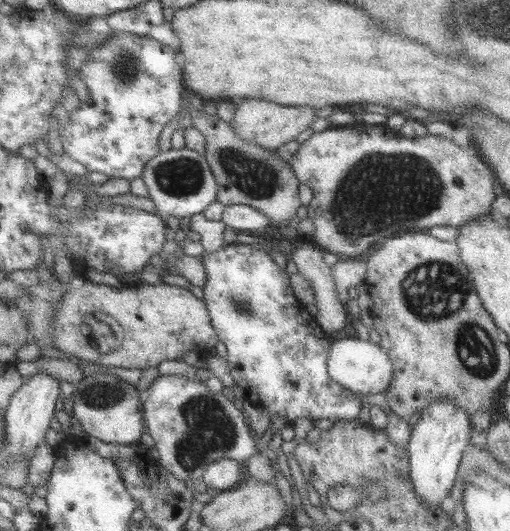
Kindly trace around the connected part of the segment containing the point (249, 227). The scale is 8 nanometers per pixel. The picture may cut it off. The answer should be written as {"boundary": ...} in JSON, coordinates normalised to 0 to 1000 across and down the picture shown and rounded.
{"boundary":[[[484,384],[447,388],[439,403],[439,418],[467,435],[486,435],[510,443],[522,427],[535,424],[535,412],[527,411],[524,401]]]}

